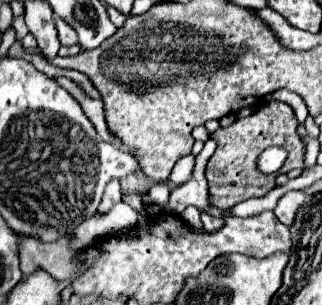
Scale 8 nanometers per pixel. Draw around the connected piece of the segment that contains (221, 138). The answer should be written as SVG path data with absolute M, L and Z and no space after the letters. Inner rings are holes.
M267 102L263 104L259 110L255 110L253 114L249 114L247 118L237 118L231 126L227 128L219 128L211 134L211 138L217 142L217 150L211 156L205 176L209 182L209 200L213 206L217 208L233 208L235 204L255 198L255 196L263 196L267 194L271 188L275 188L275 178L283 172L291 172L295 168L303 168L303 140L297 134L297 118L291 110L291 106L283 104L283 102ZM269 146L281 146L289 152L289 158L285 162L285 166L275 172L275 174L261 174L255 168L255 160L257 156L269 148Z

